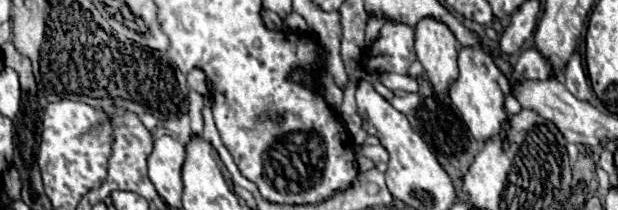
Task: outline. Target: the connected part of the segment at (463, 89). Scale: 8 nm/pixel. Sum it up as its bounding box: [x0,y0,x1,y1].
[450,47,508,141]

